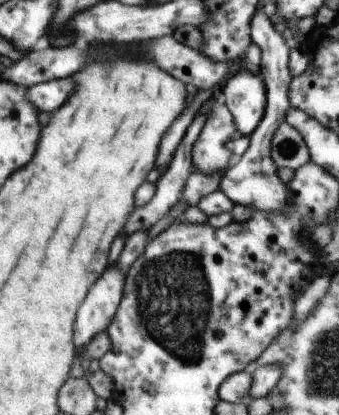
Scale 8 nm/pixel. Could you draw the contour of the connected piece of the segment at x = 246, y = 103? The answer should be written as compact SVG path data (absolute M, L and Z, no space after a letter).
M244 63L244 66L240 66L238 72L232 78L226 80L226 84L222 88L224 106L230 111L233 123L240 136L249 137L258 128L263 117L266 116L267 89L259 71Z

